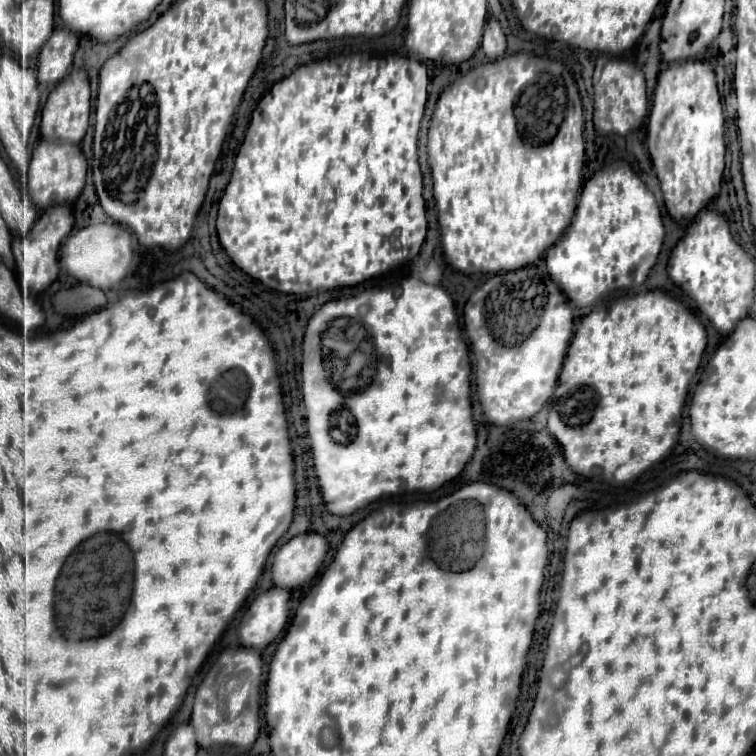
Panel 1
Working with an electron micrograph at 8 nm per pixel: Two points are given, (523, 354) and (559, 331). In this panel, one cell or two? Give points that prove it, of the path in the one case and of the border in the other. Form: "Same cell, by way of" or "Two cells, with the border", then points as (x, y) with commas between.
Same cell, by way of (542, 342)

